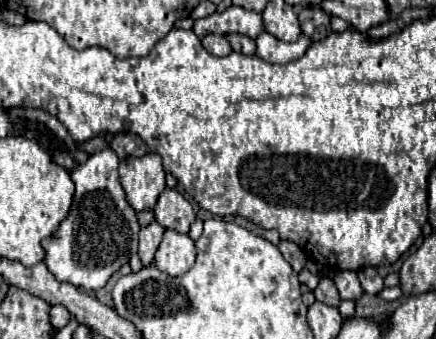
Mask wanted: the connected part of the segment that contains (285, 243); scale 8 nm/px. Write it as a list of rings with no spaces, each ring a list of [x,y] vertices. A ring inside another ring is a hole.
[[[282,240],[278,244],[278,250],[282,252],[282,256],[290,262],[290,266],[294,268],[294,272],[300,272],[306,266],[306,254],[290,240]]]

